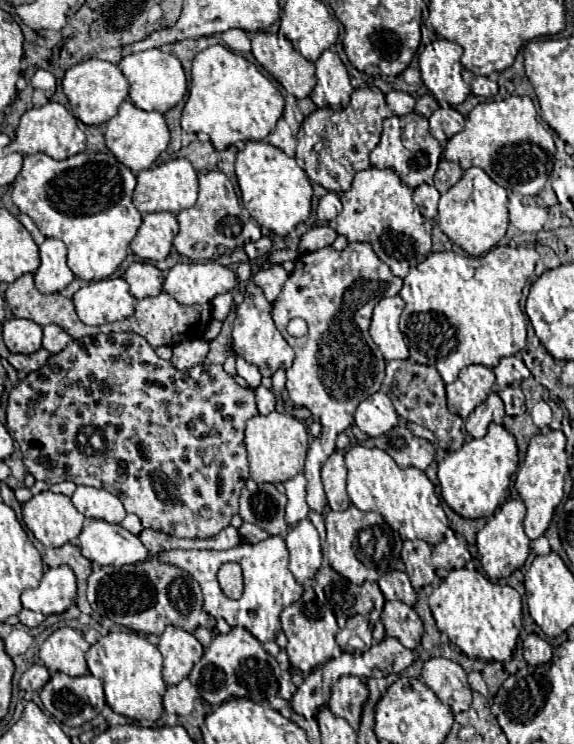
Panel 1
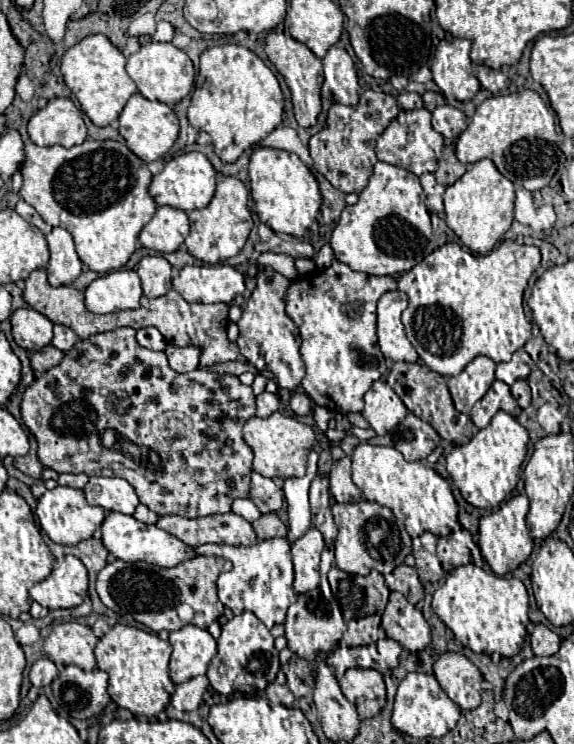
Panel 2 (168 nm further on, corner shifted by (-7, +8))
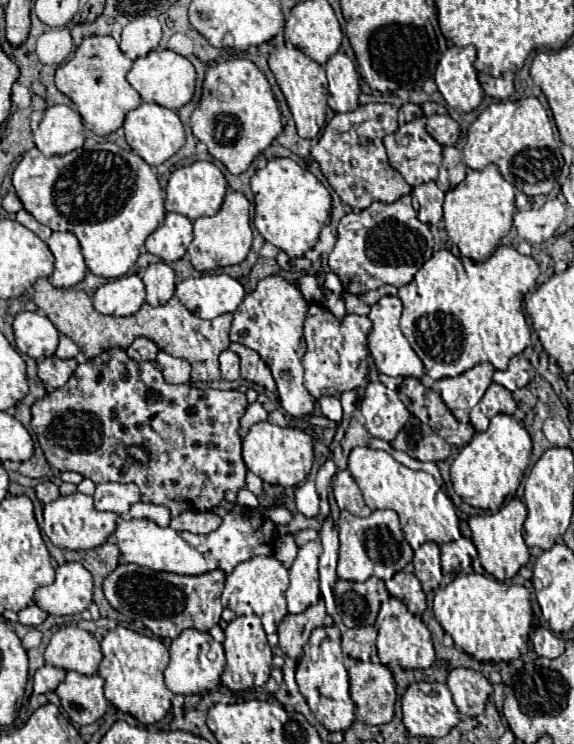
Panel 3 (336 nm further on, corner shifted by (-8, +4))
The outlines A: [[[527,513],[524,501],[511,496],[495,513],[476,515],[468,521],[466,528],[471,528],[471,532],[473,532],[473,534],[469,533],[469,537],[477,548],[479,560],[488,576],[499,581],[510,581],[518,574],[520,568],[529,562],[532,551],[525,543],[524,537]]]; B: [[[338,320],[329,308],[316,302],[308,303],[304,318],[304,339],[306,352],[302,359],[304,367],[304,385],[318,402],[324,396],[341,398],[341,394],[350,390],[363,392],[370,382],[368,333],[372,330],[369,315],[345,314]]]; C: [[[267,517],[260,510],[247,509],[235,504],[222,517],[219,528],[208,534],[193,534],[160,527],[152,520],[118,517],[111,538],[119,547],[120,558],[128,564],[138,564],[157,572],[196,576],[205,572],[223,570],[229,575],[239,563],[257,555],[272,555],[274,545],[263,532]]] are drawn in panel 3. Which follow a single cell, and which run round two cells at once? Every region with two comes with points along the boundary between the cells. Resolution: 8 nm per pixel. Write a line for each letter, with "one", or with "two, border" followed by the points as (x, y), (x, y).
A: one
B: one
C: one

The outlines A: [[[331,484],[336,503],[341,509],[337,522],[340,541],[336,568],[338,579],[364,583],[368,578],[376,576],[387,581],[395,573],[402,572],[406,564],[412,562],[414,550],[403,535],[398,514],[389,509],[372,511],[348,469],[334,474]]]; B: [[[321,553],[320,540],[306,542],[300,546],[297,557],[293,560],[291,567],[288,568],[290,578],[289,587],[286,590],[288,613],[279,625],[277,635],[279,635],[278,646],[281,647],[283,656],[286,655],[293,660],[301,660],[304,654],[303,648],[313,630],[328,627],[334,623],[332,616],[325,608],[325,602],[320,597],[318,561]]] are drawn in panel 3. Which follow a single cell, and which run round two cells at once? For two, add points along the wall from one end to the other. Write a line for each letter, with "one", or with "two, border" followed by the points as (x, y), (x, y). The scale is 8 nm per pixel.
A: two, border (341, 510), (344, 508), (359, 516), (367, 515), (371, 510)
B: two, border (320, 599), (303, 611), (288, 613)

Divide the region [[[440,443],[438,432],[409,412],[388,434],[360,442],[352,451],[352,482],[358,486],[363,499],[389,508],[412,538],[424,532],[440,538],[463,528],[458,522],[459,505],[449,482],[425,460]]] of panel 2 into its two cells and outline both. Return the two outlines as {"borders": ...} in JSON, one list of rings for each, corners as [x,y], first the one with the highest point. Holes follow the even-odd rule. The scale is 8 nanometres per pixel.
{"borders":[[[[412,412],[388,434],[375,436],[367,441],[375,446],[396,448],[406,461],[425,461],[434,448],[442,443],[438,432]]],[[[363,441],[352,451],[351,477],[363,499],[377,502],[393,512],[404,523],[406,532],[416,538],[431,532],[434,536],[449,536],[463,527],[458,522],[459,505],[449,482],[426,460],[406,461],[401,452],[390,446],[375,446]]]]}

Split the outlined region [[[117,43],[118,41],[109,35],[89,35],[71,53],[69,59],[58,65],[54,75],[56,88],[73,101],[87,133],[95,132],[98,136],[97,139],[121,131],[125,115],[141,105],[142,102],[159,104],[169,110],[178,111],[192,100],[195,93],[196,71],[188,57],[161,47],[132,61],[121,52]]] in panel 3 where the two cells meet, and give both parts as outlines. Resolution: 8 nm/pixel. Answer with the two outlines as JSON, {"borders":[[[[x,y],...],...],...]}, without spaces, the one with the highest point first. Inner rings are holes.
{"borders":[[[[89,35],[71,53],[69,59],[58,65],[54,75],[56,88],[73,101],[76,111],[81,115],[87,133],[95,132],[98,136],[97,139],[121,131],[125,115],[142,104],[141,95],[127,81],[127,73],[131,70],[133,61],[121,52],[117,43],[118,41],[109,35]]],[[[165,47],[154,50],[133,61],[131,70],[127,73],[127,81],[139,92],[142,102],[159,104],[178,111],[193,98],[195,93],[196,71],[186,56],[181,56]]]]}

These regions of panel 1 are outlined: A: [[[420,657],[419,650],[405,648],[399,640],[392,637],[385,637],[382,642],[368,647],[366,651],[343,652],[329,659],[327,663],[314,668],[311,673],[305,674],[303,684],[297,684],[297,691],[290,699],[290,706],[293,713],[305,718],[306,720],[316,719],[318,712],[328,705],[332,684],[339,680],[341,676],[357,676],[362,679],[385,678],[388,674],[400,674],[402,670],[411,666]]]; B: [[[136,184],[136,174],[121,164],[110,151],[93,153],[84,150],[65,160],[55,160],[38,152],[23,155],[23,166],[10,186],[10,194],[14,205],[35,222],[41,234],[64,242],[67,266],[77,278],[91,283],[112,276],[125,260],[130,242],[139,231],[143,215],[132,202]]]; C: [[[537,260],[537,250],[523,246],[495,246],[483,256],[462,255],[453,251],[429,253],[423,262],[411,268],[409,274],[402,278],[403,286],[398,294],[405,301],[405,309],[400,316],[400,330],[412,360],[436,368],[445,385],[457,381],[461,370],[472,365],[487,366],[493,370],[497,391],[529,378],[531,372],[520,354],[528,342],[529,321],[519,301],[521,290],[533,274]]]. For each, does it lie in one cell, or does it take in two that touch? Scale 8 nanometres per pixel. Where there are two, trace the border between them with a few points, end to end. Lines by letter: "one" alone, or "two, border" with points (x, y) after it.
A: one
B: one
C: two, border (519, 353), (504, 356), (491, 368)

